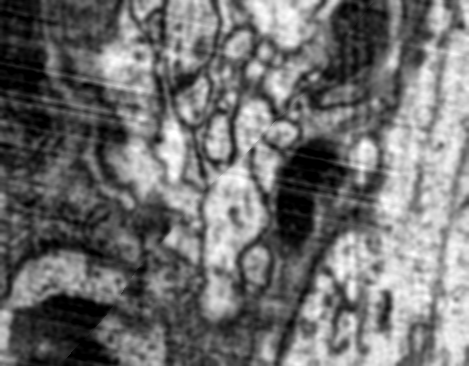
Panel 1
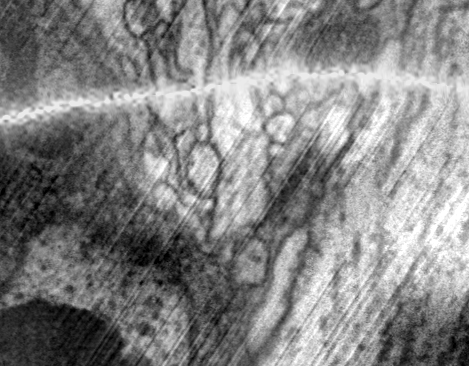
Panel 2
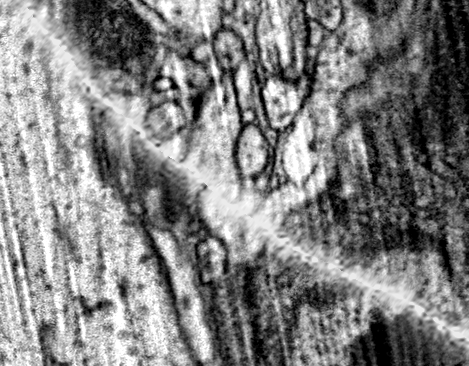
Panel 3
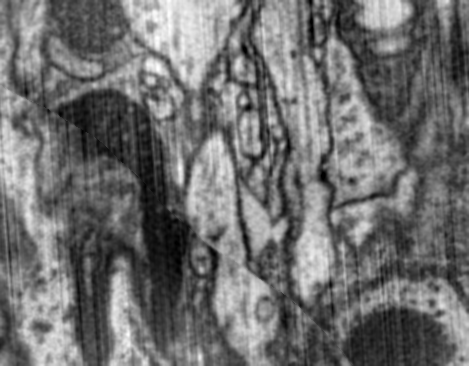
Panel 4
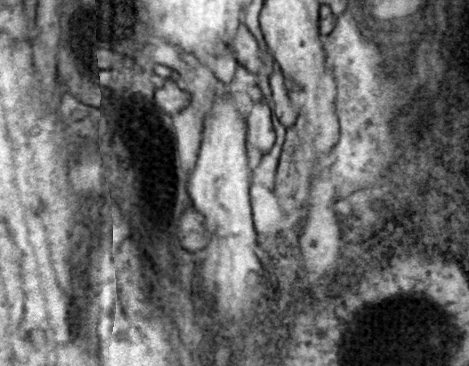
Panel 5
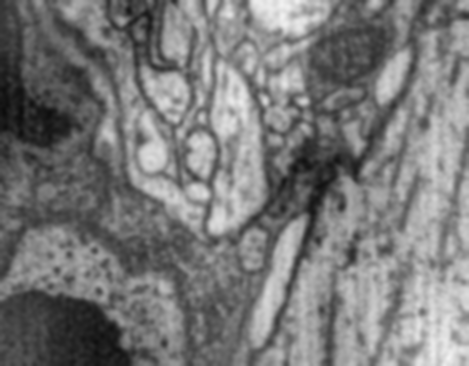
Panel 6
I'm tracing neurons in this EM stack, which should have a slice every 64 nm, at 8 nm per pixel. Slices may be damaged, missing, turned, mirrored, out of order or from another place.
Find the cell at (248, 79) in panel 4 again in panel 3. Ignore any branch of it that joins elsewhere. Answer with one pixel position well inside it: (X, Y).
(226, 45)

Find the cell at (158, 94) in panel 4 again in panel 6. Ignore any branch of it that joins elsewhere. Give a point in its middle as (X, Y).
(279, 118)

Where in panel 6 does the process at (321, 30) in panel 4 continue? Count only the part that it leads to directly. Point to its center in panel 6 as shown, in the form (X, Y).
(138, 29)

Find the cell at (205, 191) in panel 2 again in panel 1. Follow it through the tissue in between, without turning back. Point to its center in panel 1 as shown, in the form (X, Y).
(219, 148)

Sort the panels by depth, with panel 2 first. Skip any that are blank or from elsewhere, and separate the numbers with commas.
2, 6, 3, 1, 5, 4

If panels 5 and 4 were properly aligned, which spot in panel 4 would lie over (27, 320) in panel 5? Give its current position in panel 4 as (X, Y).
(36, 310)

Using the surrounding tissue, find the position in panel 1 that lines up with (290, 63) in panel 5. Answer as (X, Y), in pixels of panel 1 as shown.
(189, 68)

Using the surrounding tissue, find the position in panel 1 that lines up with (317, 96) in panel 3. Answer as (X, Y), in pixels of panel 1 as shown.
(156, 89)

